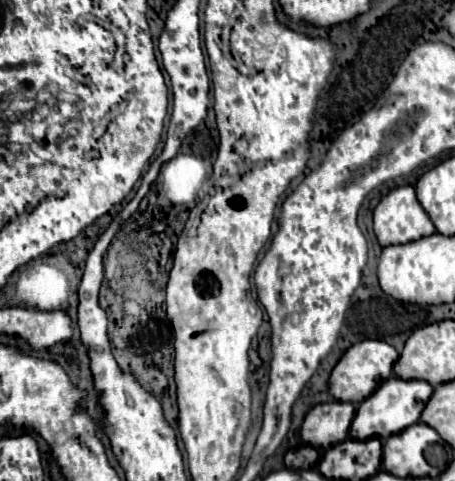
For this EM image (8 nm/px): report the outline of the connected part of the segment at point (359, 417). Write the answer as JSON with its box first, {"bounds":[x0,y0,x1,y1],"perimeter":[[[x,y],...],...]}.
{"bounds":[349,376,433,438],"perimeter":[[[391,376],[365,402],[361,402],[353,418],[349,436],[351,438],[389,438],[393,434],[399,434],[401,430],[405,430],[407,426],[419,420],[431,394],[433,394],[433,388],[425,380],[401,380],[397,376]]]}

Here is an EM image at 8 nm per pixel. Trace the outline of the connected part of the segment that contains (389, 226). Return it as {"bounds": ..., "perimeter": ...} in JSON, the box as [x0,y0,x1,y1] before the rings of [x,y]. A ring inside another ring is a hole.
{"bounds":[373,186,435,246],"perimeter":[[[413,186],[391,190],[377,204],[373,222],[373,230],[381,246],[413,242],[435,232],[435,226],[419,204]]]}

